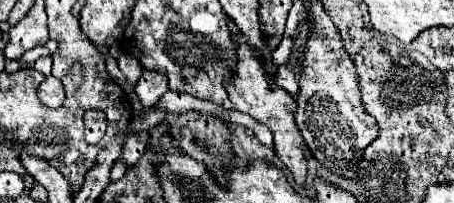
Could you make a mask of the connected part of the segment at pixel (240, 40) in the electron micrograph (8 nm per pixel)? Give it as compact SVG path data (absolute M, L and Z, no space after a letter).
M227 18L227 22L229 22L229 30L231 30L233 42L237 46L237 54L235 54L237 56L237 66L231 70L231 74L223 82L223 86L229 92L229 100L233 102L233 108L251 114L253 118L257 118L259 122L263 122L273 132L275 152L277 152L279 160L291 170L291 174L295 178L295 184L297 186L305 186L307 158L309 158L309 154L305 154L305 142L303 142L301 132L299 132L297 122L295 122L295 108L297 108L297 104L295 104L293 96L287 94L283 88L279 88L267 76L267 72L261 68L261 62L251 52L251 46L249 46L247 38L241 34L241 30L233 22L233 18Z

